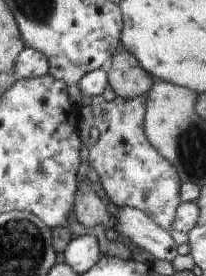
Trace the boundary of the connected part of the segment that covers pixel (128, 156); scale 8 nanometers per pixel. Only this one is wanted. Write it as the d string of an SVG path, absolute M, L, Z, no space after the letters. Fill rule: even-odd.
M147 95L134 97L131 98L124 98L117 96L116 99L113 99L113 101L106 101L103 96L97 96L92 97L91 101L91 113L93 113L93 123L94 126L99 129L100 136L99 139L97 139L97 142L92 145L92 147L89 148L89 156L85 158L86 161L89 162L89 165L97 171L99 174L99 181L101 183L101 186L103 189L105 189L105 193L107 196L109 196L110 201L116 206L116 207L133 207L135 209L138 209L139 211L143 211L143 213L147 214L147 217L150 217L161 227L161 229L164 229L165 231L171 232L173 230L173 224L175 223L176 219L176 212L179 211L179 205L180 205L180 176L179 171L176 169L176 167L168 160L168 158L165 158L163 154L161 154L155 146L152 145L152 143L148 140L147 135L144 131L144 120L146 119L146 111L147 111L147 105L148 105L148 97Z

